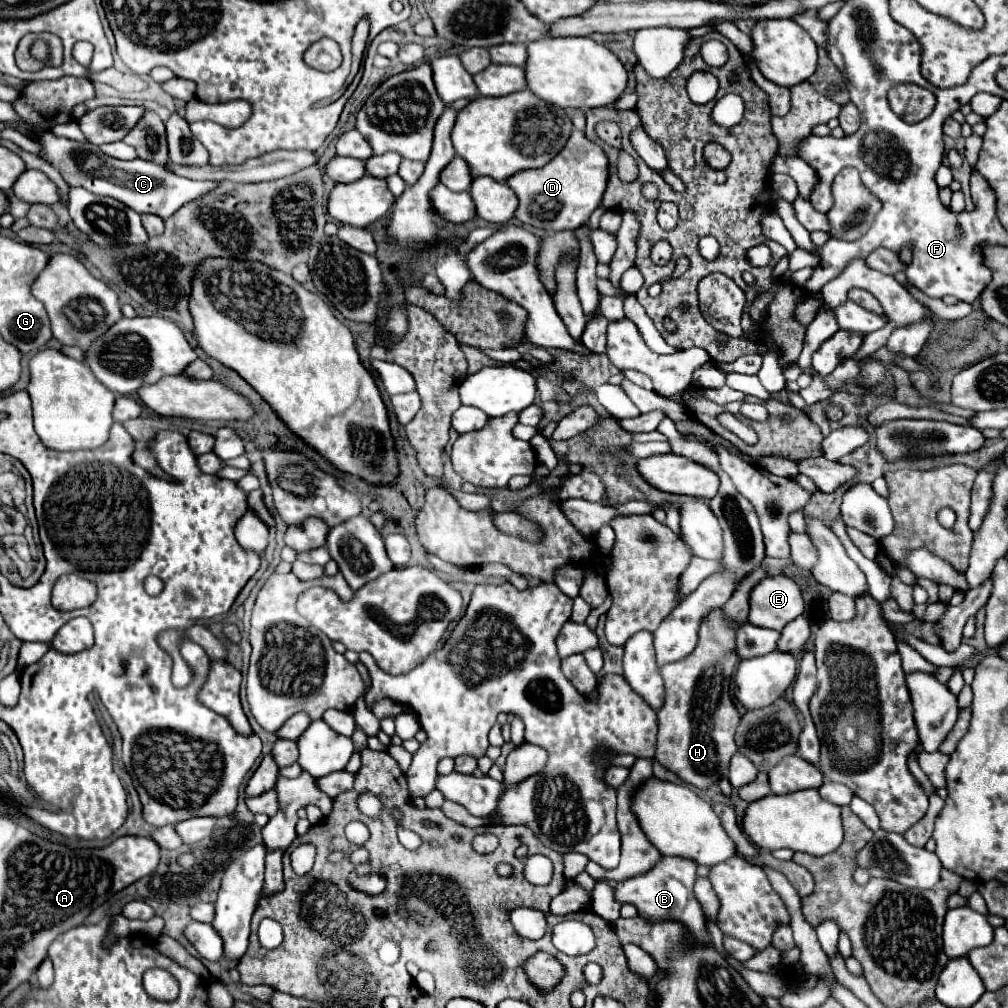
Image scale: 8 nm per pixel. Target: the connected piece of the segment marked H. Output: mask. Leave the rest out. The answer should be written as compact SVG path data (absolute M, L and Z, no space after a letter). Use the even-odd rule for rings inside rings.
M720 609L712 611L706 621L702 621L698 645L688 657L660 667L666 685L666 701L658 711L656 761L698 789L716 787L718 779L726 775L730 759L736 753L734 731L740 721L728 693L732 669L738 665L734 629L722 625L718 611Z

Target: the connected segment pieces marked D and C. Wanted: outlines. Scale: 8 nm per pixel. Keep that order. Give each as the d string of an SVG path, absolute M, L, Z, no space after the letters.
M572 131L568 143L558 157L538 169L526 169L506 179L508 187L518 197L516 219L524 225L532 225L544 231L574 231L578 225L586 225L592 211L602 203L602 193L608 181L608 159L600 145L586 139L582 131Z
M32 131L30 139L42 145L42 159L48 161L54 169L60 171L62 179L72 187L84 187L90 193L112 197L124 203L126 207L134 209L136 213L144 215L158 215L162 219L172 217L182 205L204 197L206 193L214 191L220 183L218 181L194 181L186 179L182 175L176 175L174 171L168 171L164 167L158 167L150 161L132 159L132 161L120 161L114 157L108 157L98 149L98 145L92 145L88 141L72 141L66 137L58 137L52 131Z

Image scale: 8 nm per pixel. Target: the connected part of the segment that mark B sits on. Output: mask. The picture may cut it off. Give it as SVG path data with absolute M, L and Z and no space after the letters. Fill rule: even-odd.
M662 857L662 861L656 865L656 869L652 869L650 873L632 877L630 881L622 881L616 885L616 897L620 903L632 903L638 909L638 915L646 921L678 921L686 927L688 937L694 945L712 945L710 933L706 929L706 915L698 903L698 899L694 897L694 881L696 881L696 865L694 861L682 861L678 857Z

